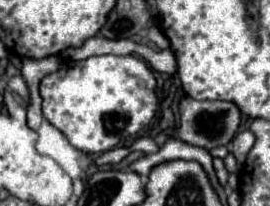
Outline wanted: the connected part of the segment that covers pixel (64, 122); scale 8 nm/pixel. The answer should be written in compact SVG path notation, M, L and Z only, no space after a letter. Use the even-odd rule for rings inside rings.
M96 55L84 61L72 61L62 65L52 75L46 75L40 81L40 95L42 95L42 115L44 119L60 129L70 145L74 145L82 153L106 153L112 147L120 145L122 141L134 137L142 129L146 129L158 111L158 97L156 97L156 79L146 65L146 61L134 55Z

